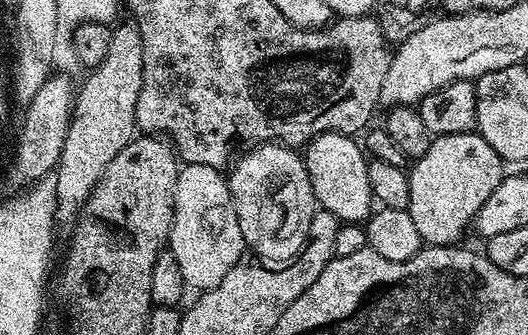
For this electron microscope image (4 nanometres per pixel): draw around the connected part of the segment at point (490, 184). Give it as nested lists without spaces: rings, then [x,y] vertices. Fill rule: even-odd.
[[[481,134],[437,136],[428,152],[409,167],[410,215],[420,231],[423,243],[453,246],[461,243],[462,233],[471,229],[474,217],[484,208],[484,200],[496,192],[504,177],[502,158]]]

